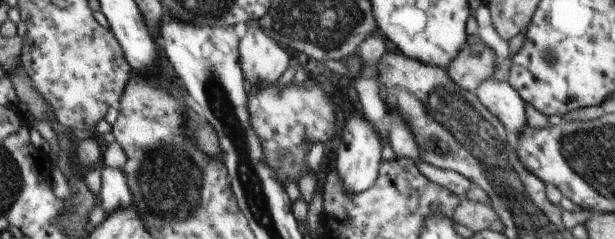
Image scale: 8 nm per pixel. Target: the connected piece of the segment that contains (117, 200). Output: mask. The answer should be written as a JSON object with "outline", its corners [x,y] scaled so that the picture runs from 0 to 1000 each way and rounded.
{"outline":[[[169,690],[166,703],[164,795],[158,828],[172,904],[215,862],[215,808],[208,787],[200,711],[180,707]]]}

